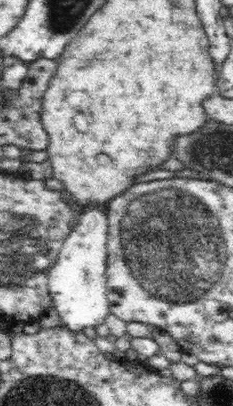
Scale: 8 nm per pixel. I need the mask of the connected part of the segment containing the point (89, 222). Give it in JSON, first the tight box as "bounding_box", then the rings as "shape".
{"bounding_box":[47,206,110,333],"shape":[[[104,206],[85,208],[48,272],[47,290],[51,293],[51,307],[57,311],[61,326],[67,327],[72,333],[81,333],[85,328],[95,329],[105,323],[105,318],[110,314],[106,285],[107,230]]]}

